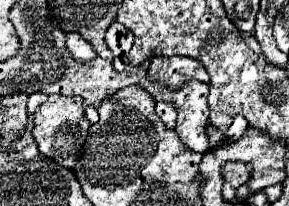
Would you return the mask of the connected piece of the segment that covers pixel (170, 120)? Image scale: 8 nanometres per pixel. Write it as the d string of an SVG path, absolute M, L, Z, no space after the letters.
M159 101L155 105L155 113L159 115L159 119L165 123L167 129L173 129L175 127L175 119L177 119L177 113L175 113L175 107L173 105L167 105L163 101Z

